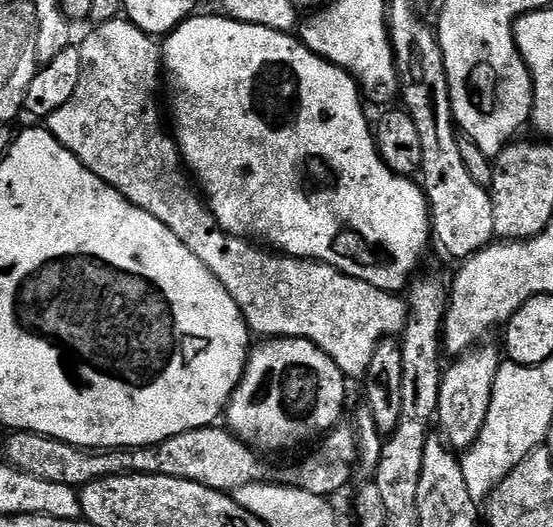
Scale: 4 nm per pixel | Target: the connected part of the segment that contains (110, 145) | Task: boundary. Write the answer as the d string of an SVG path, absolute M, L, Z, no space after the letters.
M126 19L106 21L90 31L83 45L78 46L83 60L81 83L73 91L73 99L46 118L49 132L93 175L129 199L131 205L161 219L229 291L252 334L264 333L262 336L267 339L303 337L325 351L344 377L366 378L375 348L386 337L395 337L407 328L406 300L353 279L331 265L288 257L224 233L185 172L174 136L168 126L163 126L159 97L155 94L159 73L161 77L164 72L160 42Z

